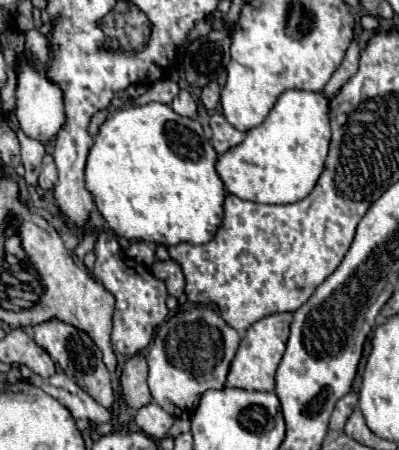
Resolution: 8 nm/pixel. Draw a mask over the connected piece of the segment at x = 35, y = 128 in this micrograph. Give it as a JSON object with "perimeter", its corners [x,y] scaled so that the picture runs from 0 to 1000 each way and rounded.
{"perimeter":[[[65,138],[65,147],[45,151],[45,187],[40,187],[40,262],[50,271],[50,284],[65,293],[65,302],[75,302],[80,311],[95,311],[105,320],[115,320],[120,311],[130,311],[145,289],[160,276],[160,236],[155,236],[155,200],[130,187],[115,169],[95,164],[85,156],[85,147],[75,138]]]}

